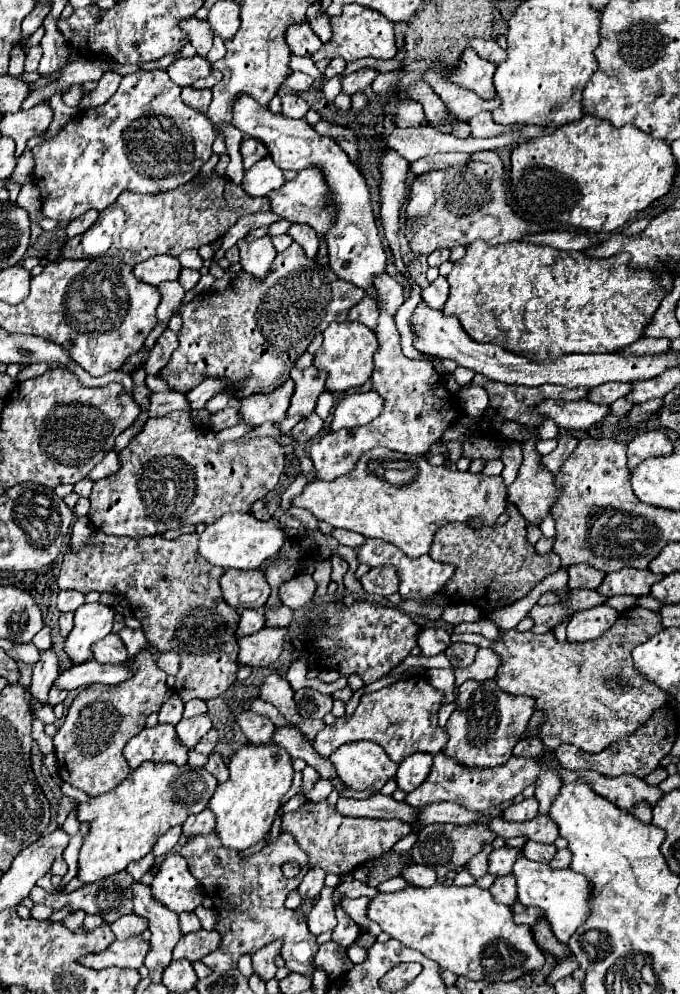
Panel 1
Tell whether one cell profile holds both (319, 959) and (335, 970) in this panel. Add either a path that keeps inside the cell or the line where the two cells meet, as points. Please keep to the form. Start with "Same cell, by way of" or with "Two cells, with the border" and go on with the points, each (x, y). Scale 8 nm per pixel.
Same cell, by way of (329, 961)

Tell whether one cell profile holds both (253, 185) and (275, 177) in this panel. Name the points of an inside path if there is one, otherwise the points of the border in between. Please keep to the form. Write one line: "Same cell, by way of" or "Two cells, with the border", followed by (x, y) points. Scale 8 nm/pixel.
Same cell, by way of (268, 173)

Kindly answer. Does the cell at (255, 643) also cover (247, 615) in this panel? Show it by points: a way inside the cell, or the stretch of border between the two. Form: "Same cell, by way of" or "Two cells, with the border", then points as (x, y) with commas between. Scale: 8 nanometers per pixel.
Two cells, with the border (239, 639), (243, 638), (244, 636), (249, 636), (250, 634), (256, 634), (256, 632), (259, 632), (260, 630), (263, 630), (266, 627)

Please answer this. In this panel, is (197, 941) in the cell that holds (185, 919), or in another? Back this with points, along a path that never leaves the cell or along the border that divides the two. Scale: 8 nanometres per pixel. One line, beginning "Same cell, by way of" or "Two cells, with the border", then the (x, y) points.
Two cells, with the border (183, 936), (184, 934), (190, 934), (192, 932), (197, 932), (198, 930), (202, 929)

